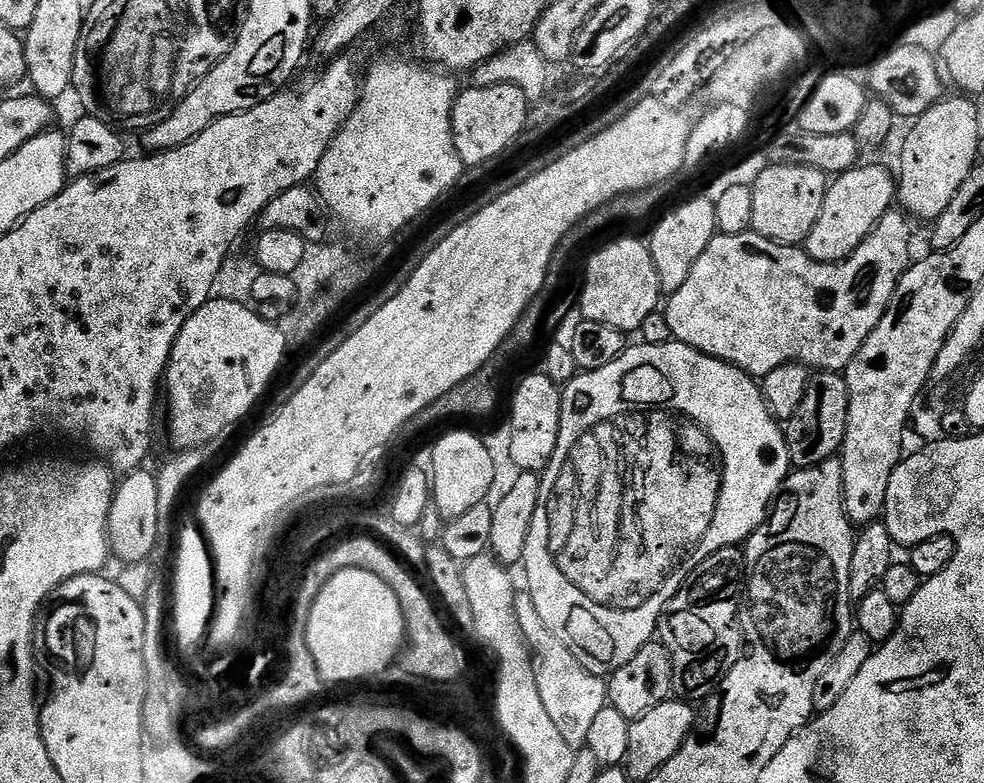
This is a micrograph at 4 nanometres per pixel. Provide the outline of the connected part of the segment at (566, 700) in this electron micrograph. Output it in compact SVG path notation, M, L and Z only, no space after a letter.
M526 590L517 591L514 598L514 614L518 617L518 626L520 633L524 636L524 643L528 645L528 650L532 654L532 669L536 672L536 685L538 694L542 696L542 706L546 706L546 714L550 714L550 722L558 726L558 734L566 738L566 742L573 750L583 749L588 742L590 734L590 725L594 722L594 717L608 704L608 685L601 677L595 676L550 630L546 630L546 625L542 623L542 617L539 616L538 610L534 607L534 598Z

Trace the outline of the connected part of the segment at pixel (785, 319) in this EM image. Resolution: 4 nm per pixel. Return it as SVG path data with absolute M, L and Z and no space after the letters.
M888 211L862 246L837 264L823 264L810 258L803 247L775 244L751 230L729 236L717 234L706 250L702 250L702 258L694 262L694 270L690 270L690 278L682 282L682 290L667 297L666 315L673 337L681 344L740 368L753 378L763 378L770 370L787 364L843 373L854 354L858 354L862 342L866 342L878 322L882 322L898 282L910 267L911 223L903 211Z

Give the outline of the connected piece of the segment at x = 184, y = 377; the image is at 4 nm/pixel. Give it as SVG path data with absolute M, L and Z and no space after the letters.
M210 298L188 319L186 326L182 326L178 338L172 344L172 353L168 359L168 367L166 369L166 388L168 384L168 432L172 435L173 442L177 444L177 449L203 449L203 444L208 444L211 440L218 439L231 424L238 423L259 402L260 395L267 390L268 383L272 380L272 375L279 370L280 363L284 360L284 354L289 351L286 338L282 336L282 331L278 329L277 325L271 320L264 320L255 307L250 307L247 303L220 301Z

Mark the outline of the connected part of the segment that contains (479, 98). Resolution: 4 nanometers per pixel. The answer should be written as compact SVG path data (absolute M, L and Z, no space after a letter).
M518 86L465 87L452 107L452 137L458 158L469 169L496 160L519 136L525 135L530 102Z

